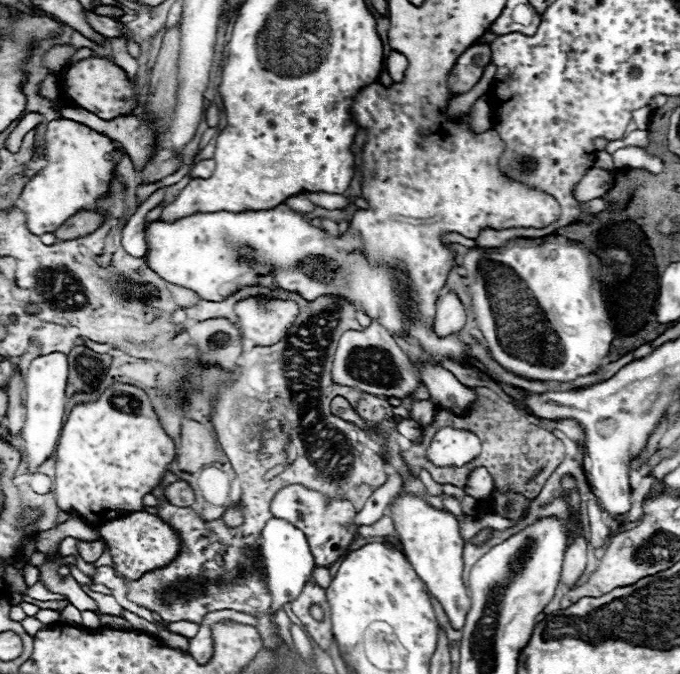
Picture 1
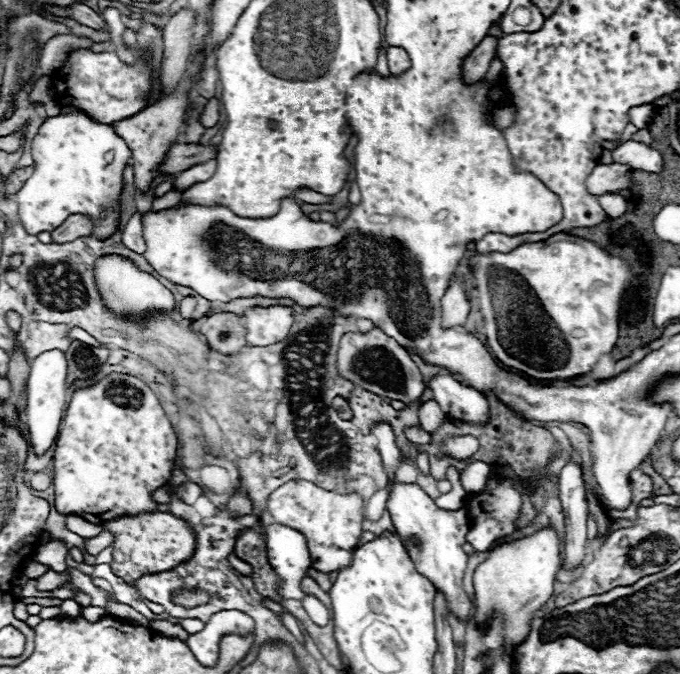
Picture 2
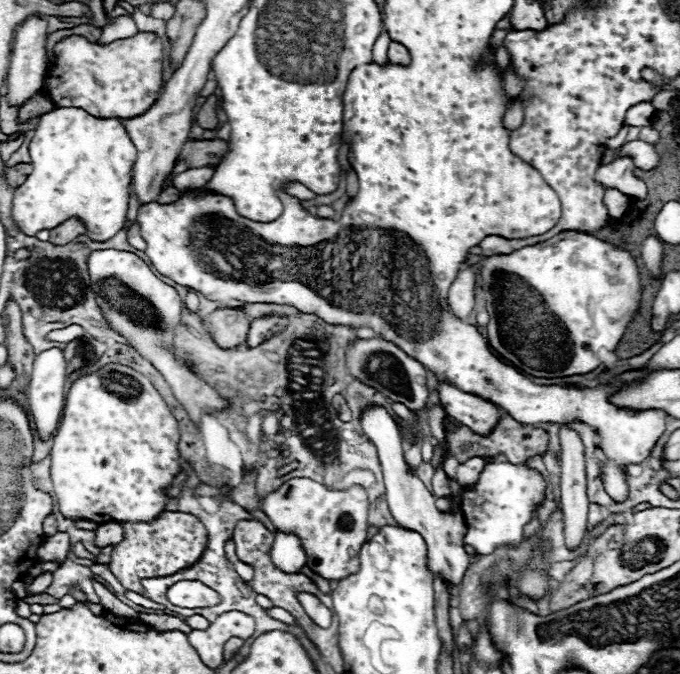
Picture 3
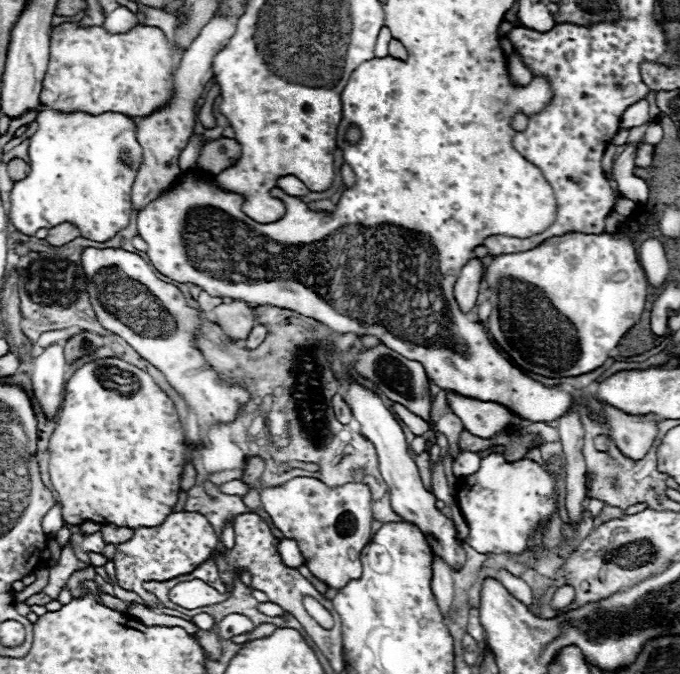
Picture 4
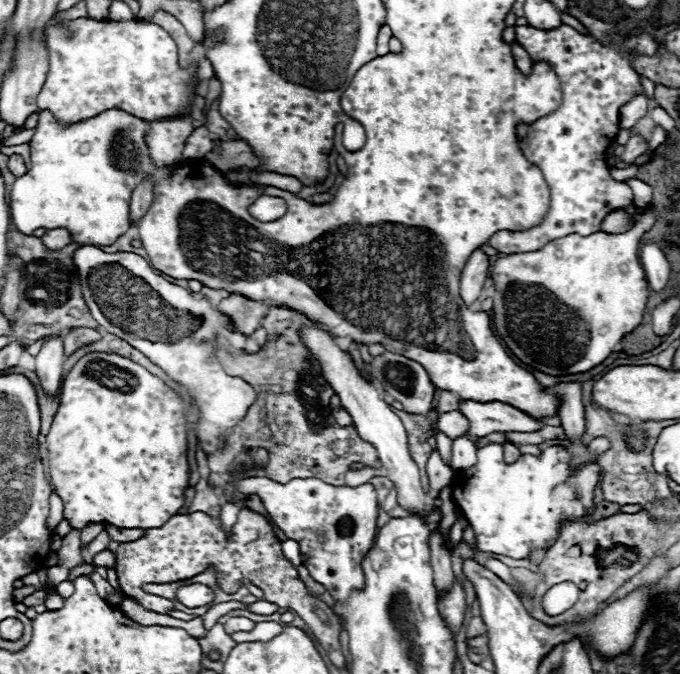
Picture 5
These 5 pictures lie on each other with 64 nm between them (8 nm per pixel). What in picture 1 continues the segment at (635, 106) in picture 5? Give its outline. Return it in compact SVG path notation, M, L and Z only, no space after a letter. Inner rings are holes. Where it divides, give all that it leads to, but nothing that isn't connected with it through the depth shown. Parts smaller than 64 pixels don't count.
M644 106L644 108L638 108L638 110L632 112L632 120L636 122L638 128L648 128L650 118L652 118L652 108L650 106Z

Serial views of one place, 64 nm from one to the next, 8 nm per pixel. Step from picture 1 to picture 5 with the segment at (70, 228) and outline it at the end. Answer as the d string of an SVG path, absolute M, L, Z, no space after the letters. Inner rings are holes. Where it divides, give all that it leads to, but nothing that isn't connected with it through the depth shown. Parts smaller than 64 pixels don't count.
M64 228L48 230L48 232L42 236L42 244L44 244L48 250L64 248L64 246L68 246L68 244L70 244L70 234L68 234Z

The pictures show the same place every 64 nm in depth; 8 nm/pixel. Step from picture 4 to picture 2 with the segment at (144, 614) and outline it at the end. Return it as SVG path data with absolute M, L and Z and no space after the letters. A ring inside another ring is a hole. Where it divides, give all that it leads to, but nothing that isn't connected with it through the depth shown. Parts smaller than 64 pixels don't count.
M148 620L148 624L152 630L156 630L162 636L178 636L180 640L188 638L188 632L174 620Z

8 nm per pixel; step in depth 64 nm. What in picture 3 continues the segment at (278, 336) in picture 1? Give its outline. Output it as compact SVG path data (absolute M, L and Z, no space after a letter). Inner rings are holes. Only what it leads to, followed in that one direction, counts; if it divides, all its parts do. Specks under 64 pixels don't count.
M278 316L252 320L250 332L248 332L248 338L246 338L246 344L248 344L250 348L262 344L262 340L268 340L274 332L280 330L280 326L284 326L284 322L282 322L282 318L278 318Z

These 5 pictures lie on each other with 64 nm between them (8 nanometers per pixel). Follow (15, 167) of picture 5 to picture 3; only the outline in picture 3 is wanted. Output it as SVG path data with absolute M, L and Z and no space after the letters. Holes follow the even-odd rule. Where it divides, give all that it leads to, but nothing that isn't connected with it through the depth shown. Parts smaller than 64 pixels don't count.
M16 164L16 166L10 166L6 168L6 178L8 178L8 184L12 188L16 188L18 184L22 184L26 180L26 176L32 172L32 166L30 164Z

